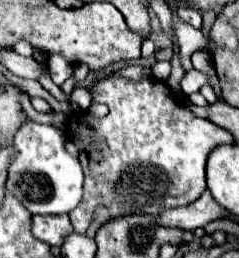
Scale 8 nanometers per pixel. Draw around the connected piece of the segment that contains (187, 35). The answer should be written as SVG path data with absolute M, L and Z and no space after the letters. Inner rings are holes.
M175 19L175 37L179 39L179 59L181 59L181 67L185 71L191 71L191 53L199 51L199 49L207 49L207 39L203 37L203 33L187 23L183 23L181 19Z

